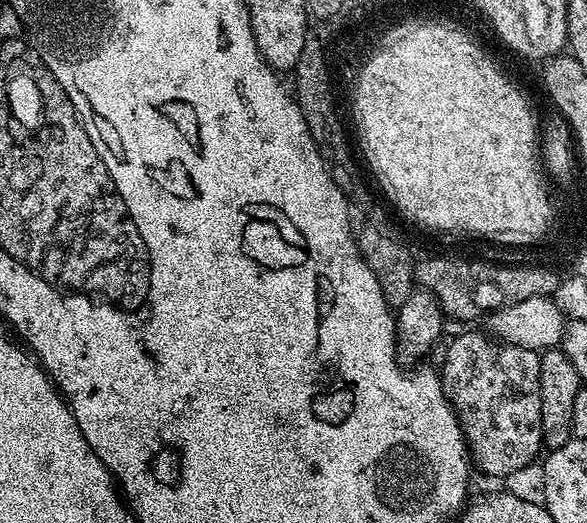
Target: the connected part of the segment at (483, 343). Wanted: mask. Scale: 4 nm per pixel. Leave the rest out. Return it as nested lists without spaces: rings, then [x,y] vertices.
[[[487,332],[460,333],[448,342],[446,361],[440,373],[444,393],[452,405],[468,444],[471,464],[492,477],[508,477],[520,473],[536,456],[541,456],[544,445],[542,435],[542,403],[538,391],[540,353],[534,349],[505,345]]]

